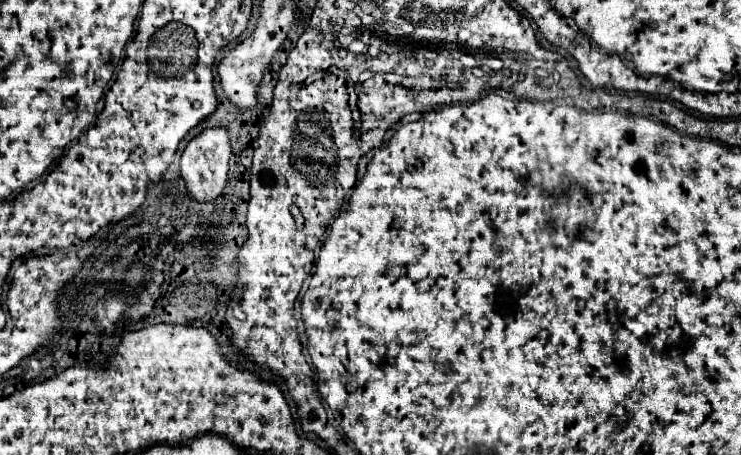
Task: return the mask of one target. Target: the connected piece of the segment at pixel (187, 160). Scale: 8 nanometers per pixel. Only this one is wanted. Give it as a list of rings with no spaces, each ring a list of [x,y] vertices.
[[[207,128],[199,136],[195,136],[187,144],[181,156],[181,178],[185,180],[185,194],[195,202],[217,200],[229,182],[227,178],[229,156],[231,156],[231,146],[229,146],[229,134],[225,128]]]

